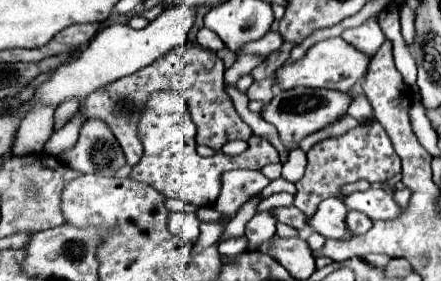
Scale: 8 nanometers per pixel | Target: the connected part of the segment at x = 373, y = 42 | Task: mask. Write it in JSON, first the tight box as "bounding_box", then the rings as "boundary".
{"bounding_box":[341,17,385,57],"boundary":[[[371,17],[367,23],[363,23],[361,27],[355,29],[347,29],[341,35],[345,41],[349,41],[349,45],[353,45],[355,49],[361,49],[361,53],[369,53],[369,57],[373,53],[377,53],[377,49],[383,45],[385,37],[383,31],[377,25],[377,19]]]}

